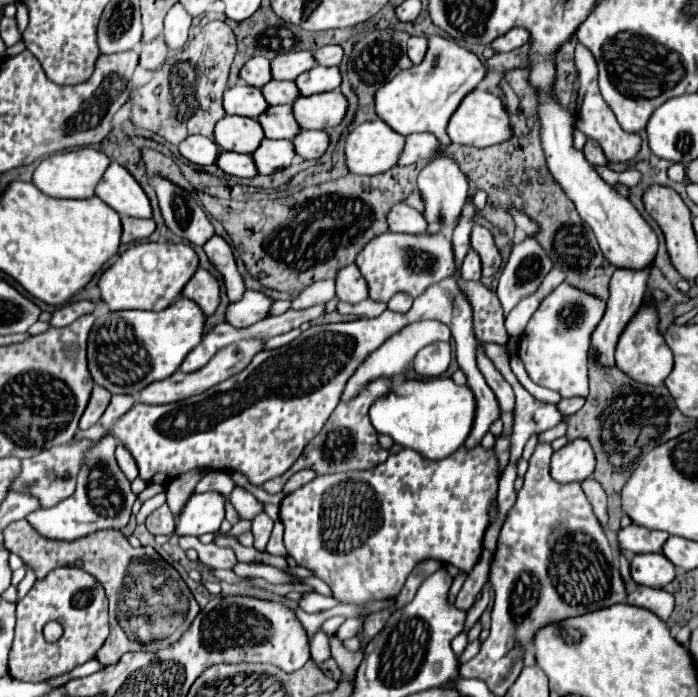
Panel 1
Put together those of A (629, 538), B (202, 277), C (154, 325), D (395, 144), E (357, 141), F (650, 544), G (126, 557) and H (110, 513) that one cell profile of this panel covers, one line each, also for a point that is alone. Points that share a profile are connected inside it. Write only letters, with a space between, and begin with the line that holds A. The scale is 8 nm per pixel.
A F
B
C
D E
G
H

